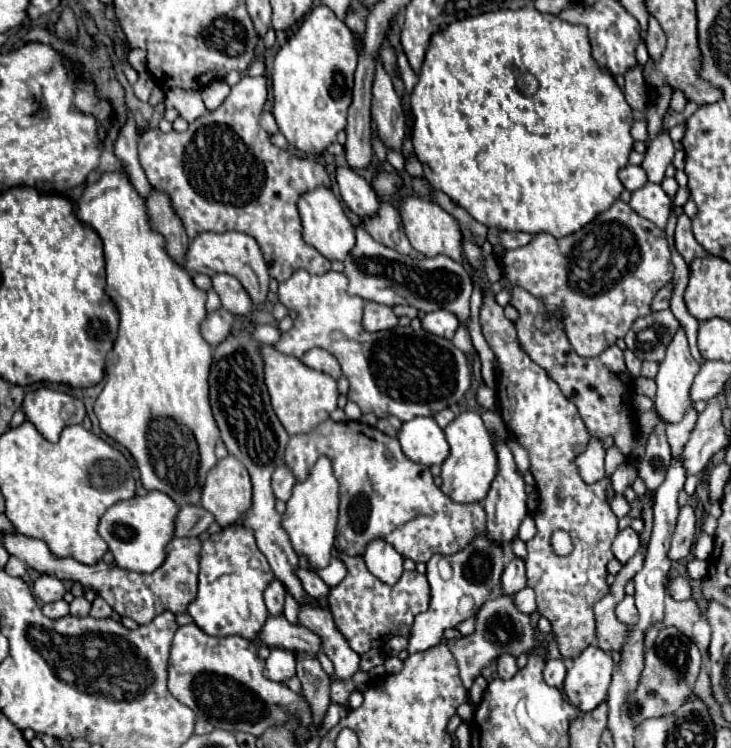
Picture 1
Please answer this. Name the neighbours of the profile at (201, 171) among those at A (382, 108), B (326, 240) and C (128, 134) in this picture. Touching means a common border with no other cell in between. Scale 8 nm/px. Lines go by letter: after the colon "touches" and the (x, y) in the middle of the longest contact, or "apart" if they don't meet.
A: apart
B: touches (302, 226)
C: touches (140, 164)

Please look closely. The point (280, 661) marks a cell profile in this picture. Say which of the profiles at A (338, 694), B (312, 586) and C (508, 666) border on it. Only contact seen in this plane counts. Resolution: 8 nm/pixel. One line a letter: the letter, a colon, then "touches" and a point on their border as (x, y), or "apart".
A: apart
B: apart
C: apart

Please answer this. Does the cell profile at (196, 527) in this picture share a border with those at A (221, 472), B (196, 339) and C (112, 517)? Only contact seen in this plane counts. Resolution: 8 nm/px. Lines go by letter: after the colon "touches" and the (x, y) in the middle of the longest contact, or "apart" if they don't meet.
A: touches (208, 511)
B: touches (190, 504)
C: touches (175, 520)

